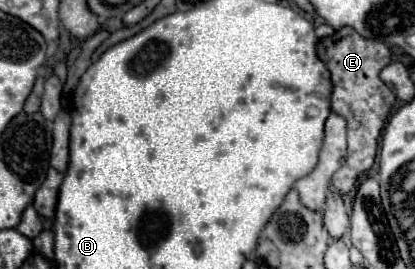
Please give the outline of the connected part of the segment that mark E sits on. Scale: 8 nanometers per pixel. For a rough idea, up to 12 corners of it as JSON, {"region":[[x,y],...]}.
{"region":[[351,27],[321,39],[331,109],[349,155],[333,185],[349,193],[373,167],[397,101],[379,77],[391,49]]}

